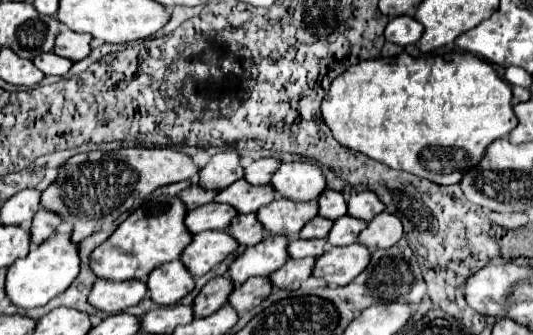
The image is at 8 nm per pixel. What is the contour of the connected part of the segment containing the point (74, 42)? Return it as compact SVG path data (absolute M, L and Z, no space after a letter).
M63 28L59 38L55 40L55 54L71 58L73 62L79 62L89 56L91 40L93 40L91 34L79 34L79 32Z

